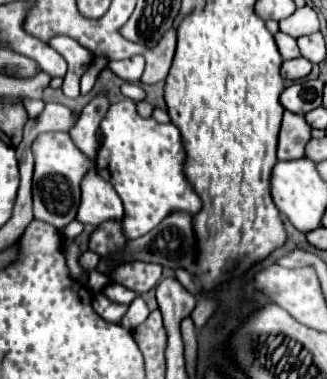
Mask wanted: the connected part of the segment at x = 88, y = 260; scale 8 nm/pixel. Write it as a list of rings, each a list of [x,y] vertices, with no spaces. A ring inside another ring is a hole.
[[[91,250],[83,252],[80,256],[80,265],[86,271],[95,269],[99,261],[99,255]]]

